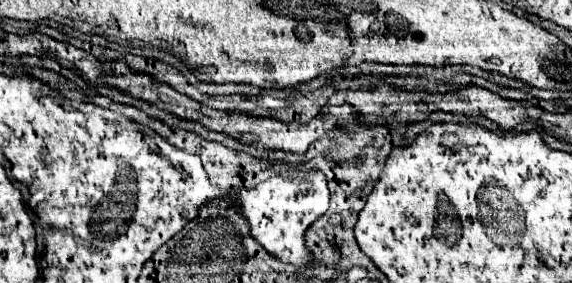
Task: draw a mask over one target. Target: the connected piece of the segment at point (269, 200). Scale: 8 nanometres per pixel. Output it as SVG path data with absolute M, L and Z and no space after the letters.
M299 173L297 179L289 179L283 175L275 175L267 179L265 183L259 183L253 189L233 189L235 199L233 203L239 203L239 215L243 215L249 221L251 237L273 257L277 257L283 263L295 265L295 267L313 267L315 257L305 245L305 231L311 227L313 221L317 221L329 207L329 189L327 181L321 173Z

